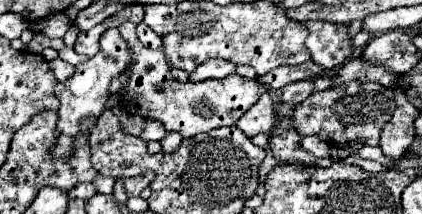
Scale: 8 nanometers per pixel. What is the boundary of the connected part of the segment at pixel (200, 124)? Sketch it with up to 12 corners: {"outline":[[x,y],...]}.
{"outline":[[136,25],[126,111],[194,137],[234,125],[268,89],[256,79],[172,79]]}

